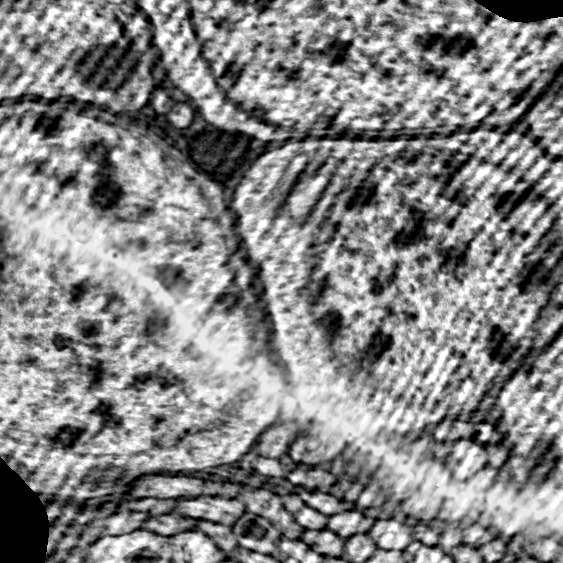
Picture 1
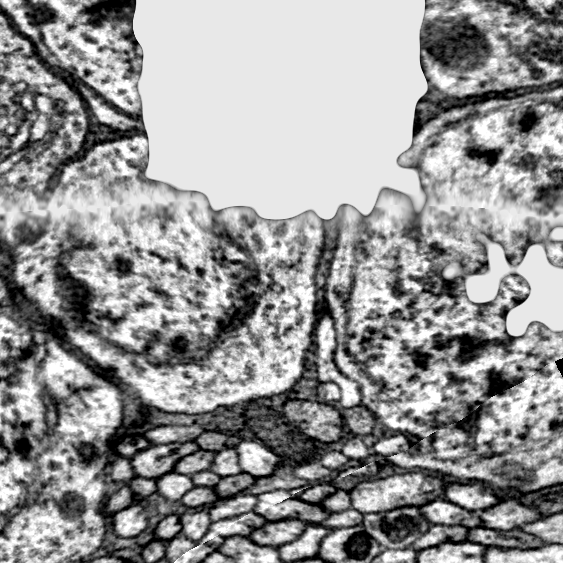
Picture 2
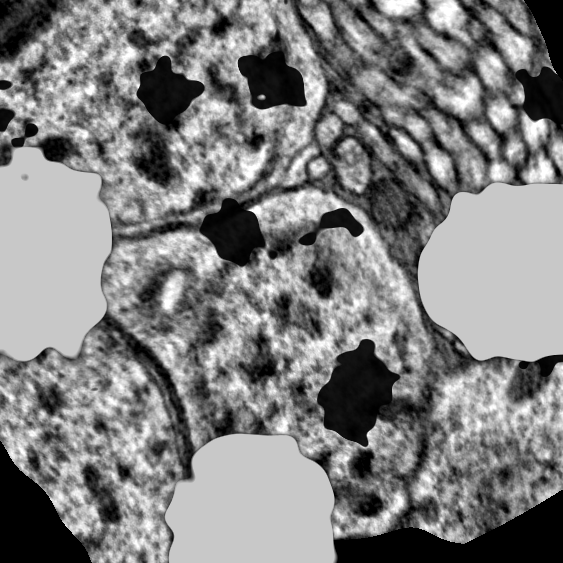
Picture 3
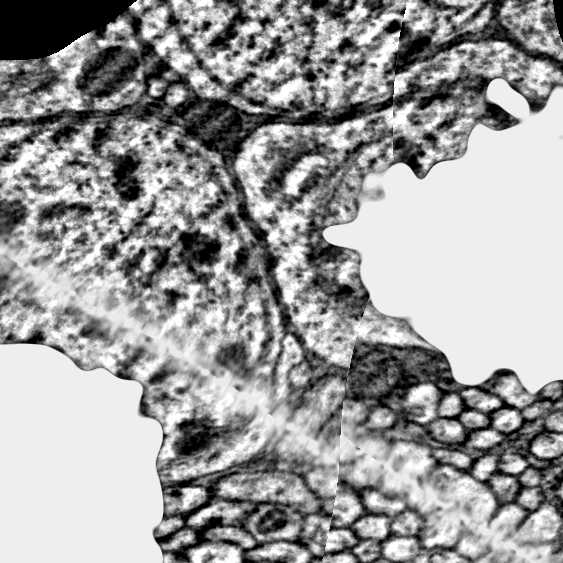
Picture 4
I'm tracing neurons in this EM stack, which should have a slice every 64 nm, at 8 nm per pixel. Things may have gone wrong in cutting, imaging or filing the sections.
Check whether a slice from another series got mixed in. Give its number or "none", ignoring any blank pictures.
none

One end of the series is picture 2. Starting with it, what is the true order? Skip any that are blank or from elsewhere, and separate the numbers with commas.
2, 4, 3, 1

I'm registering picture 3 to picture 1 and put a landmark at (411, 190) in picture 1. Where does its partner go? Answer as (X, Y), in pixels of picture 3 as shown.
(231, 377)

